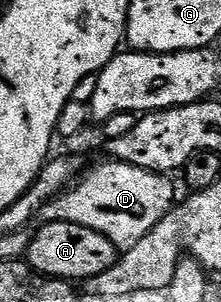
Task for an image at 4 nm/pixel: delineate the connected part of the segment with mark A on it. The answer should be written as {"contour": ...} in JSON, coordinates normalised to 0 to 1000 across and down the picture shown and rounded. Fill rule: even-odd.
{"contour":[[[240,732],[190,748],[195,762],[145,781],[113,828],[118,874],[163,907],[213,917],[271,917],[285,930],[407,934],[412,921],[516,891],[529,828],[502,795],[403,752],[367,752],[308,732]]]}

